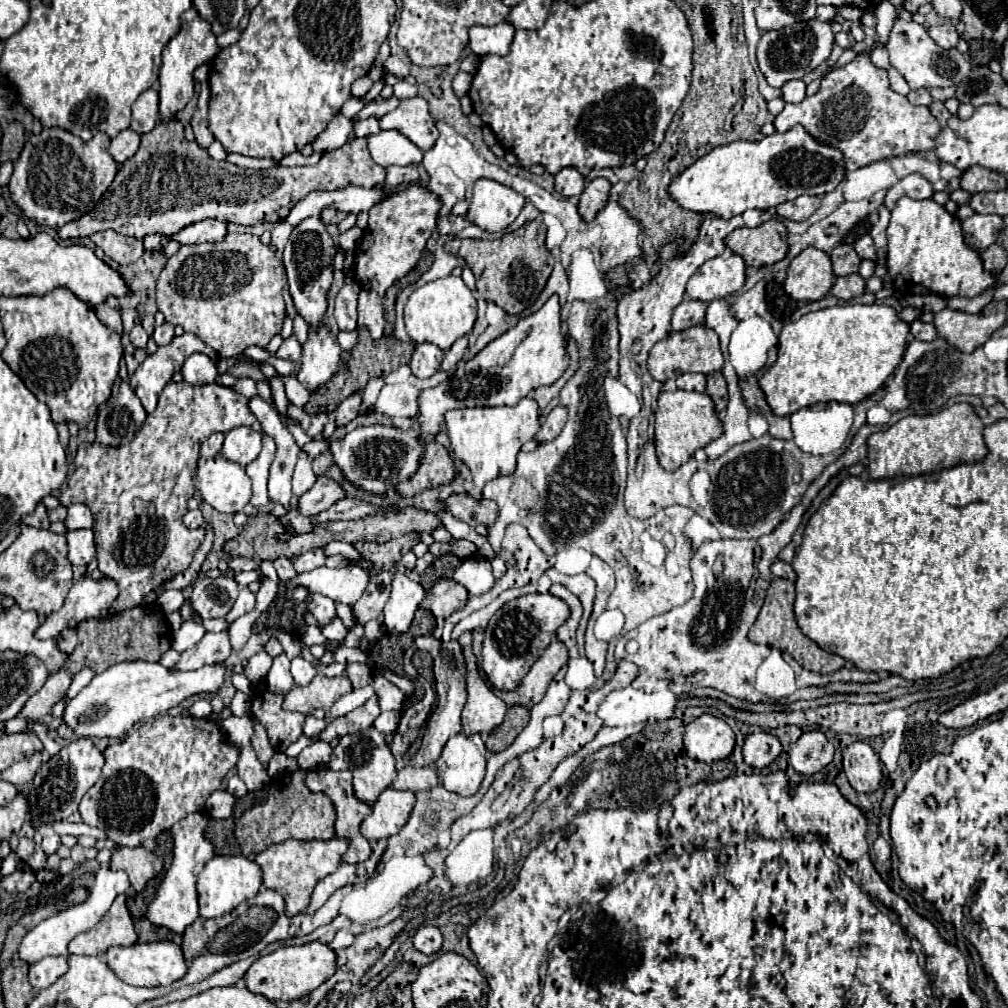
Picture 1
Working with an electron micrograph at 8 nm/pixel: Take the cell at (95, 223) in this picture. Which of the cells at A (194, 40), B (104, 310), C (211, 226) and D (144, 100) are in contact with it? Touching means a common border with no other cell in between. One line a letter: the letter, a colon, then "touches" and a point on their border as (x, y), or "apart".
A: touches (168, 118)
B: apart
C: touches (199, 221)
D: touches (151, 129)

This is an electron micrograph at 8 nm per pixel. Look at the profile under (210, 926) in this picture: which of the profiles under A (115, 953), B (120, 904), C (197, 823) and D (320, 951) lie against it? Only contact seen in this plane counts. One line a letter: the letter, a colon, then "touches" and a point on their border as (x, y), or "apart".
A: touches (183, 954)
B: apart
C: touches (190, 924)
D: apart

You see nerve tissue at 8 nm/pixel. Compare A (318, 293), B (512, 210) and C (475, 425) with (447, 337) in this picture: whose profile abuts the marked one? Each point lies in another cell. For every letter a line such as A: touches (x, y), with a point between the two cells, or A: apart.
A: apart
B: apart
C: apart

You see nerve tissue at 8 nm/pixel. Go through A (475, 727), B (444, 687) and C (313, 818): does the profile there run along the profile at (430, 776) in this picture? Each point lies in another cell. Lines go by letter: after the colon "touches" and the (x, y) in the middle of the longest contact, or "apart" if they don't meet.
A: apart
B: touches (420, 766)
C: apart

